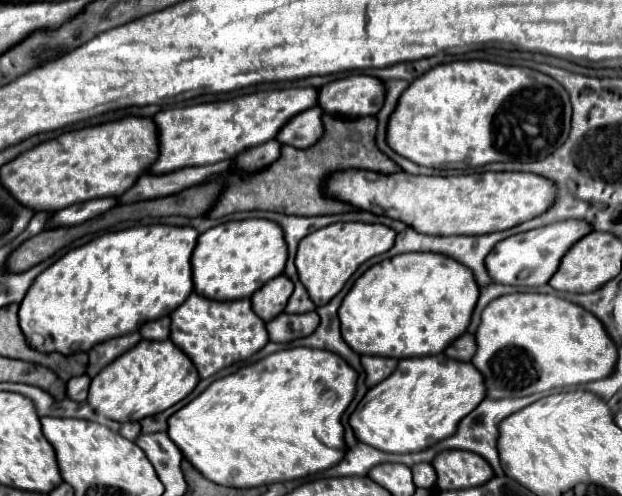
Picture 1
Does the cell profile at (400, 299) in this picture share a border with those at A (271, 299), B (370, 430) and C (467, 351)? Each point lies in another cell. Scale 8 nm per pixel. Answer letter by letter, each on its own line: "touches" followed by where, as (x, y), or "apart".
A: apart
B: touches (420, 356)
C: touches (453, 340)

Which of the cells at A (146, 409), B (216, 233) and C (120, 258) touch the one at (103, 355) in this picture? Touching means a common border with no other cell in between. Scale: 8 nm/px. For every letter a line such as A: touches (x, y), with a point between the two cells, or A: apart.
A: touches (115, 359)
B: apart
C: touches (112, 337)

